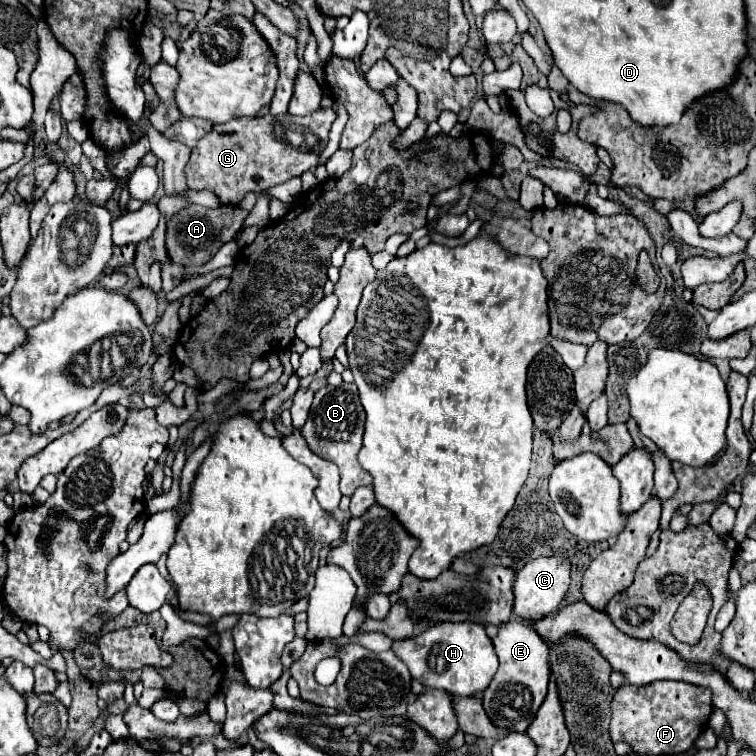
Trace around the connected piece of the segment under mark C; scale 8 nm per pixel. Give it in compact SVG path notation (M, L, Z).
M553 553L551 557L537 557L525 563L525 567L519 569L515 585L513 585L513 591L515 591L513 613L521 617L523 621L531 621L531 619L541 619L557 611L561 603L565 601L569 583L571 583L571 563L561 553Z

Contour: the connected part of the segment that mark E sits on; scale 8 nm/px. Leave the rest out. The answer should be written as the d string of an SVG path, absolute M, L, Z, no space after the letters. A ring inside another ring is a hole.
M509 621L509 623L505 623L505 627L499 627L497 637L493 639L493 647L499 657L499 669L497 669L493 681L489 683L487 691L483 693L485 711L497 725L505 725L511 731L525 733L525 729L535 719L535 713L547 695L547 683L549 683L549 673L551 673L549 671L549 645L541 639L541 635L537 635L537 631L531 625L521 623L521 621ZM499 689L529 689L529 693L531 693L529 711L525 715L521 715L519 719L507 719L503 715L503 711L495 709L495 705L493 705L493 697Z

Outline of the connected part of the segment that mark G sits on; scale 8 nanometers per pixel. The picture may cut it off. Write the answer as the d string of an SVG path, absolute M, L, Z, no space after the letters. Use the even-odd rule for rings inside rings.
M319 109L305 117L267 113L213 125L213 129L191 149L191 159L185 167L187 183L195 191L211 189L223 205L237 205L249 191L259 193L317 167L319 155L329 141L327 135L333 121L333 109Z

